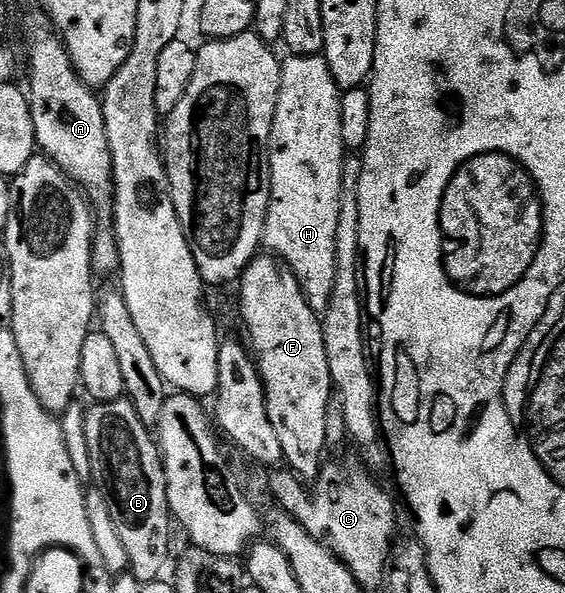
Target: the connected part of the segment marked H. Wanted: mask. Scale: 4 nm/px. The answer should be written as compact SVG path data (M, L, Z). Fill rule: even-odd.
M290 55L288 59L281 60L281 89L267 149L269 209L265 219L263 244L295 274L311 310L323 314L335 288L335 230L339 226L341 169L345 166L347 155L339 126L342 89L333 81L324 55Z

